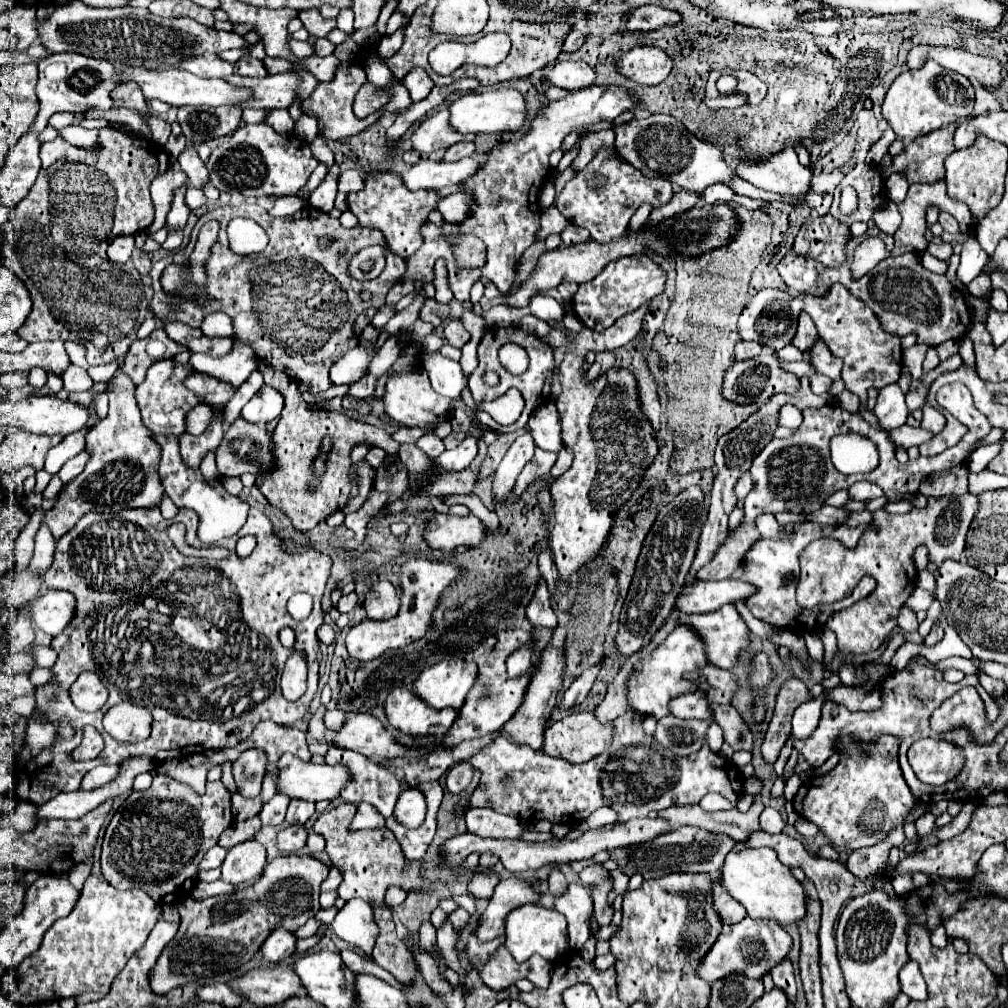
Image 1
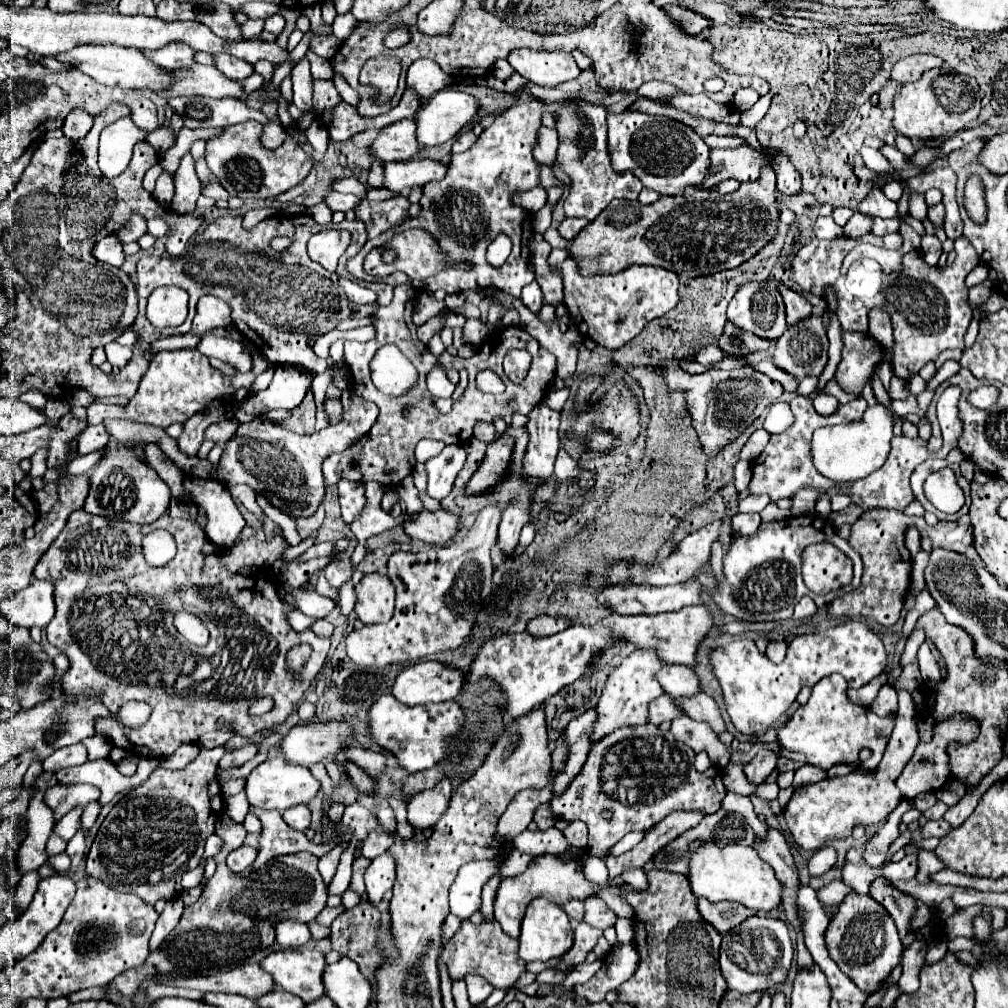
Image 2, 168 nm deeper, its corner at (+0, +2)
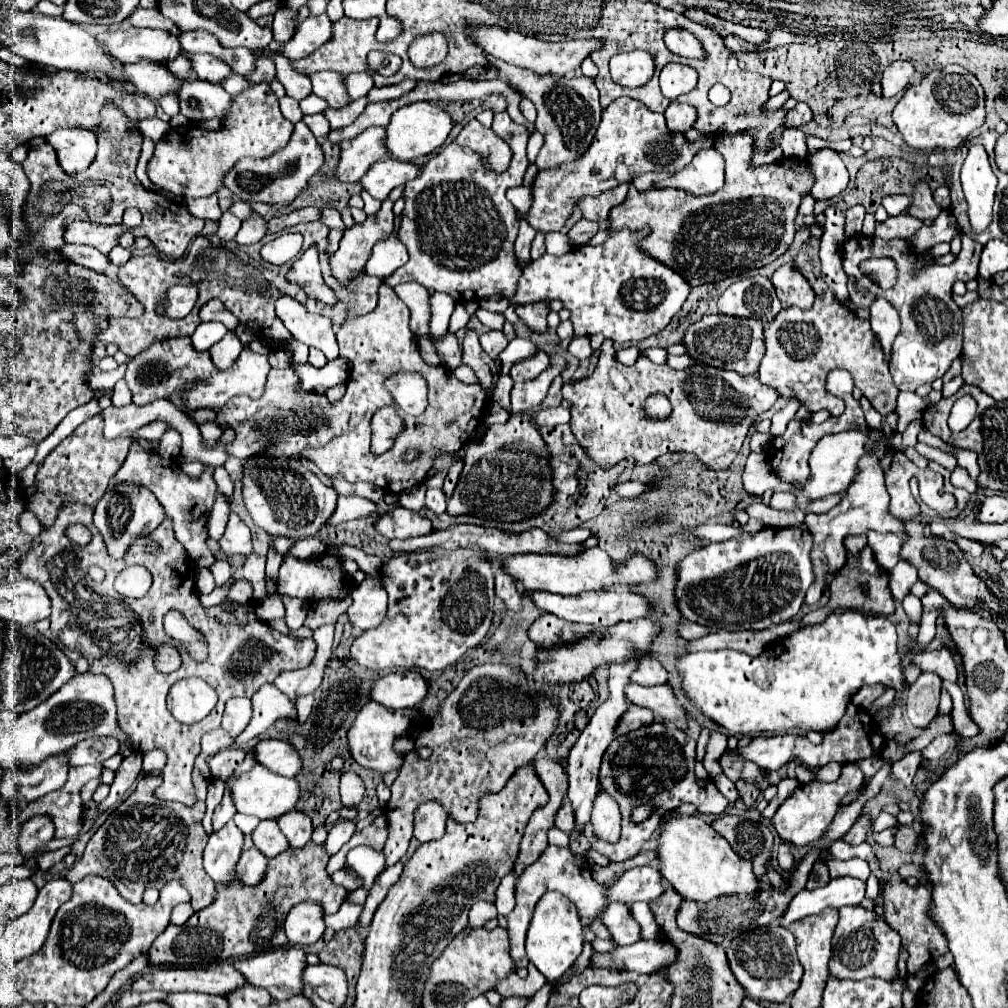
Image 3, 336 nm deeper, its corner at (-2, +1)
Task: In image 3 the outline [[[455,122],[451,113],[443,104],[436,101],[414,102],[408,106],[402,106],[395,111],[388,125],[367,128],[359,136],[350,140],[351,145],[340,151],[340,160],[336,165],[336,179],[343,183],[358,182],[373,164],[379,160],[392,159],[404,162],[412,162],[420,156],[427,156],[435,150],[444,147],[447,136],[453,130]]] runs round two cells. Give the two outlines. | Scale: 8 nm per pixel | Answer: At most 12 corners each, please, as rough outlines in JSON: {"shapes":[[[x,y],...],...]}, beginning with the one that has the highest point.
{"shapes":[[[414,102],[385,128],[392,159],[444,147],[455,122],[443,104]],[[385,127],[367,128],[340,151],[336,179],[358,182],[390,158]]]}

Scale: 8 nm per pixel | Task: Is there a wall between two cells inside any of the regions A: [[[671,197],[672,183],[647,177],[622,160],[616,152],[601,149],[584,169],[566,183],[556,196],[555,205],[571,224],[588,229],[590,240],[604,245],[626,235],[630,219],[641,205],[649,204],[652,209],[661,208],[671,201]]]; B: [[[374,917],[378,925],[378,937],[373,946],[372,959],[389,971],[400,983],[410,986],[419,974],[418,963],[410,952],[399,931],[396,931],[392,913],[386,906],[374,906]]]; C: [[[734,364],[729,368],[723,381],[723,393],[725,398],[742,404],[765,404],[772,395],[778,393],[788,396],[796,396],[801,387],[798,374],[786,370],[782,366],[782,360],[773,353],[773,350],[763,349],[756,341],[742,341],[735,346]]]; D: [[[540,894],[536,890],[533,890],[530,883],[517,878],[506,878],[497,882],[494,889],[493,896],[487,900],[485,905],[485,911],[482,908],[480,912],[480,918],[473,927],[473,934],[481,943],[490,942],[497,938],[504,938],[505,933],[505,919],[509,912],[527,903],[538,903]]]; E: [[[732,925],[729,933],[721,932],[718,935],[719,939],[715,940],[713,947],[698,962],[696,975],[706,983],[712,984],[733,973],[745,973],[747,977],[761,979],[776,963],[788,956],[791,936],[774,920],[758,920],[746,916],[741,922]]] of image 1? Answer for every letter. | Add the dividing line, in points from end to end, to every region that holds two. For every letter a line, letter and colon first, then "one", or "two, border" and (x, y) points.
A: one
B: one
C: two, border (763, 349), (756, 356), (746, 360), (736, 360)
D: one
E: one

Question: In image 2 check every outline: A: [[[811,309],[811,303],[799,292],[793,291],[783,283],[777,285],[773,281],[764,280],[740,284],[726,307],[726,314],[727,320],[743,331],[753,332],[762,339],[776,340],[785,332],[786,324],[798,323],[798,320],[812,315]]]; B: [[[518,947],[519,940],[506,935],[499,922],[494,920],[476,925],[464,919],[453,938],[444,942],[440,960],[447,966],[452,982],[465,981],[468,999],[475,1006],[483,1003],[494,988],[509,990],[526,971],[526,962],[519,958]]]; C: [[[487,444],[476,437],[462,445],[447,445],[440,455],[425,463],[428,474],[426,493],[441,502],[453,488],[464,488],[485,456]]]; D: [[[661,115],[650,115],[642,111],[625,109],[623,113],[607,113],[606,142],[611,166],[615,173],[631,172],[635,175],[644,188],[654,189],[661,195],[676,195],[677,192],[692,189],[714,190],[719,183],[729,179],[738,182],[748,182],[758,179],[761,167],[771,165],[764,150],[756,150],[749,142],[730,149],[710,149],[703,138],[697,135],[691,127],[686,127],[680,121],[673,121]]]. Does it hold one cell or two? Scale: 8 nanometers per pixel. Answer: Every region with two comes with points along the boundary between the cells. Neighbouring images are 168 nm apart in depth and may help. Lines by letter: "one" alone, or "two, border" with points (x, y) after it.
A: two, border (778, 285), (783, 304), (786, 323)
B: two, border (464, 979), (468, 973), (474, 973), (483, 977), (494, 987)
C: two, border (464, 446), (465, 460), (453, 481), (454, 487)
D: two, border (710, 149), (708, 151), (708, 170), (701, 181), (695, 186)

